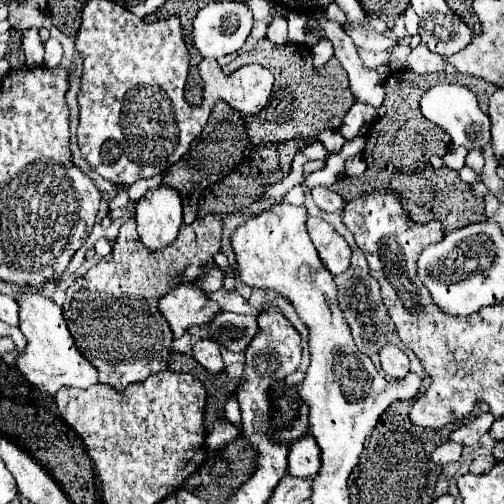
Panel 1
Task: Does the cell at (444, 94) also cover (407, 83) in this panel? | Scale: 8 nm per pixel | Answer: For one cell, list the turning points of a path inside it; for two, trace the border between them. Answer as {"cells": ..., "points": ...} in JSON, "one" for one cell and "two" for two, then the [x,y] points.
{"cells":"two","points":[[448,83],[437,84],[420,101],[421,112],[425,115],[425,118],[440,126],[448,134]]}

